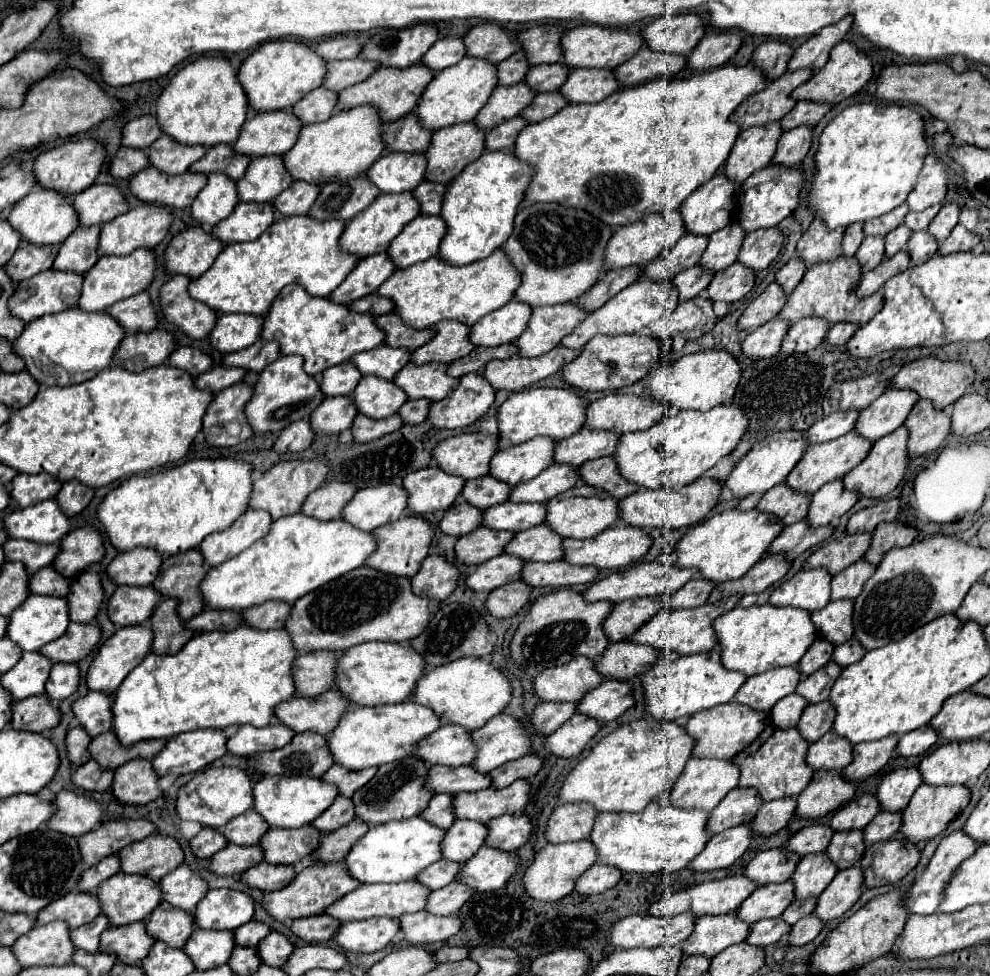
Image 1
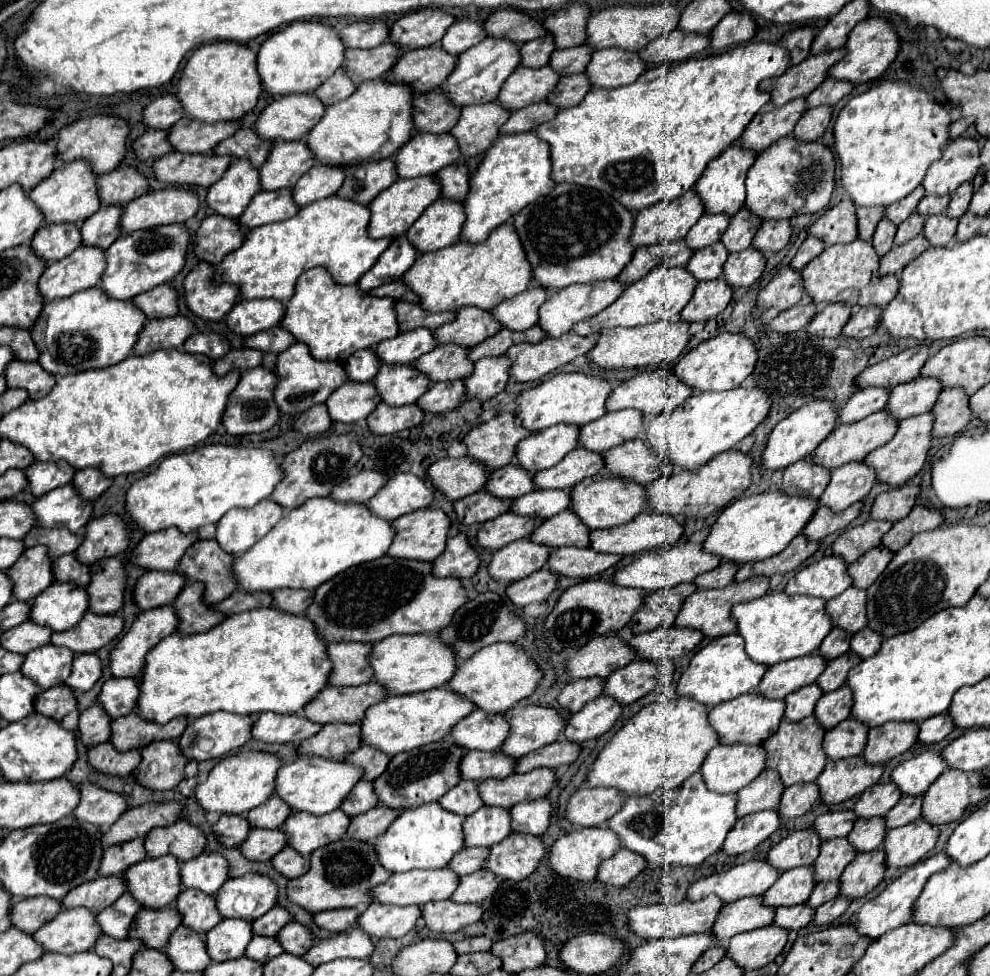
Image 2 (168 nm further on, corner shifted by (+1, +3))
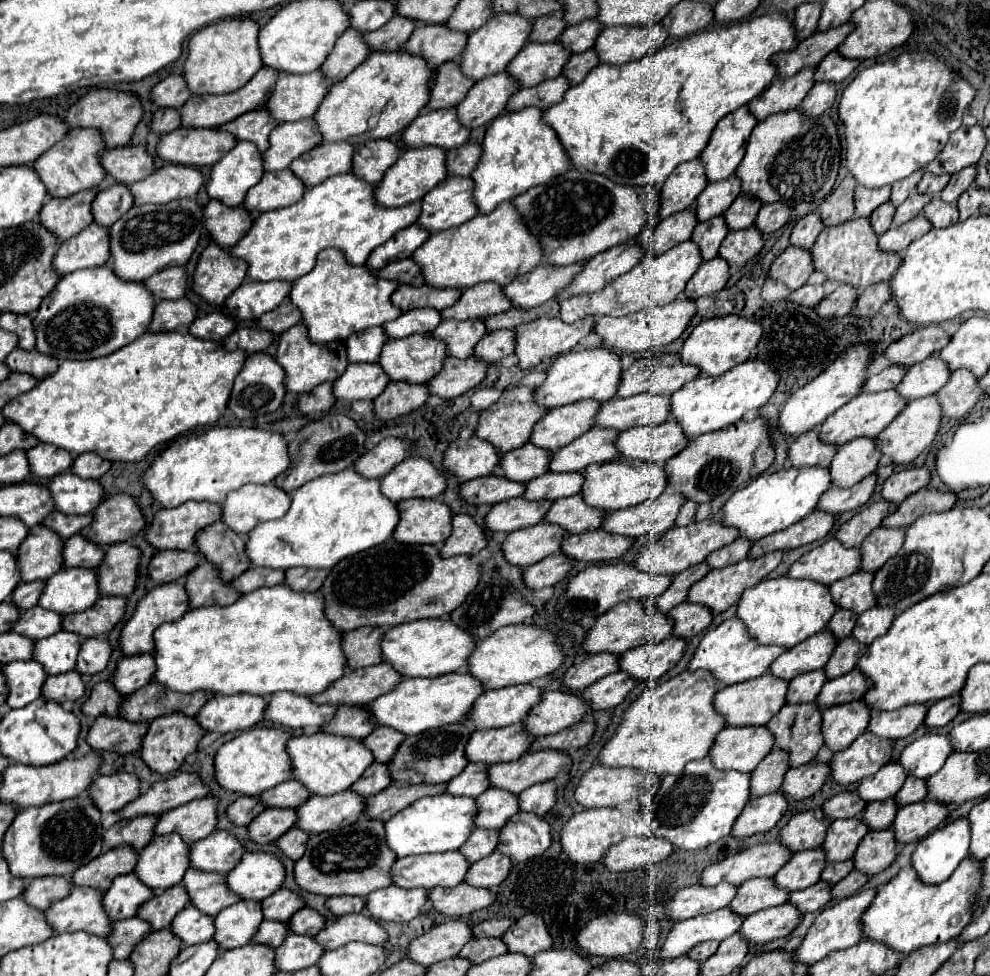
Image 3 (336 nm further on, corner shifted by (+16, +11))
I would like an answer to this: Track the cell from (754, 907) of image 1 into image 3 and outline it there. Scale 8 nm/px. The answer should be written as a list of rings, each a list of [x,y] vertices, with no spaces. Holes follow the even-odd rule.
[[[822,848],[802,850],[794,854],[794,858],[774,876],[774,880],[780,888],[788,888],[790,892],[804,890],[820,882],[824,866],[826,866],[826,856]]]

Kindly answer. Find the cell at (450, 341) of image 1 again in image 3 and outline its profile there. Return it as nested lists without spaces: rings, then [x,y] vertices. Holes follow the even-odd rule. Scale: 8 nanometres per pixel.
[[[480,282],[480,286],[470,286],[462,292],[460,300],[442,312],[442,318],[488,318],[492,314],[506,312],[512,306],[504,290],[496,282]]]

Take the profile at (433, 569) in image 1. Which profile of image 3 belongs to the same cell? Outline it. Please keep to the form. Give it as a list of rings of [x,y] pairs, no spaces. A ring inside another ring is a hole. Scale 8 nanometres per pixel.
[[[456,514],[452,524],[454,530],[440,550],[446,558],[458,554],[478,554],[482,548],[486,548],[486,534],[470,514]]]

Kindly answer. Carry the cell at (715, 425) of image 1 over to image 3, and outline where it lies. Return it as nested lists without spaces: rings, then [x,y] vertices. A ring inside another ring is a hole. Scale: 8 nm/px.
[[[750,358],[742,364],[736,364],[732,370],[724,372],[722,376],[698,376],[696,380],[688,382],[684,388],[672,394],[672,408],[670,416],[682,424],[688,438],[696,438],[700,434],[708,434],[720,428],[726,428],[738,422],[746,412],[758,410],[768,402],[780,382],[778,370],[774,370],[768,362]]]

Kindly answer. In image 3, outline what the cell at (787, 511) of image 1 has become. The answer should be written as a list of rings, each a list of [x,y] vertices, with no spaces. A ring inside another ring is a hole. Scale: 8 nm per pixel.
[[[814,428],[806,434],[800,434],[794,438],[788,450],[788,458],[794,466],[808,466],[808,464],[820,464],[830,466],[838,446],[826,444],[820,440],[820,428]]]

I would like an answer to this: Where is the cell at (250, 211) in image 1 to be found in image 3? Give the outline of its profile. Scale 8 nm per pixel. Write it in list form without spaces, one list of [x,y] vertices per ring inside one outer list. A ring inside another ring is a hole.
[[[286,168],[282,172],[266,172],[262,180],[248,192],[244,200],[244,208],[260,214],[284,206],[296,204],[306,192],[306,186],[296,174]]]

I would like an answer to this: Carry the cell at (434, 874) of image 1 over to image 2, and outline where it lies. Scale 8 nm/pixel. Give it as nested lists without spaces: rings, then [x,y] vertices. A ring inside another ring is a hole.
[[[463,848],[461,852],[455,854],[455,858],[451,858],[447,868],[453,870],[457,876],[477,872],[477,870],[483,868],[487,854],[489,854],[489,848]]]

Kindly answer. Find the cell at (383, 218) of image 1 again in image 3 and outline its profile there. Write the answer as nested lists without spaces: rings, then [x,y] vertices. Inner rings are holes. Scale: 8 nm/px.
[[[424,146],[424,148],[416,148],[416,150],[406,150],[396,160],[396,164],[386,172],[384,180],[376,186],[376,200],[388,208],[416,202],[416,200],[424,198],[424,194],[428,194],[446,176],[448,176],[448,170],[446,170],[446,150],[444,148]]]

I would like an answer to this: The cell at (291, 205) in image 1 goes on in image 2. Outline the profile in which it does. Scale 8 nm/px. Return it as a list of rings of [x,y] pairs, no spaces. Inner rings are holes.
[[[315,164],[307,170],[293,188],[293,198],[297,206],[307,206],[311,202],[333,196],[335,190],[343,184],[343,168],[329,168]]]

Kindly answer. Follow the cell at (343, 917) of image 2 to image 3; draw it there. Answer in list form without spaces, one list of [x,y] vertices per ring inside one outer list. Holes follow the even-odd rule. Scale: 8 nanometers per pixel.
[[[332,896],[326,906],[334,916],[344,916],[350,912],[362,912],[366,908],[366,898],[360,896]]]

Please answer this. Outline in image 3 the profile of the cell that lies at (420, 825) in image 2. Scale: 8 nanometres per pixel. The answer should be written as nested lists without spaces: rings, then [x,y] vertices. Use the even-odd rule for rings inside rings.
[[[452,794],[426,796],[416,800],[412,806],[408,806],[406,810],[402,810],[400,814],[392,816],[386,822],[386,842],[398,854],[398,858],[412,856],[412,854],[458,850],[476,828],[474,826],[476,812],[478,812],[476,798],[452,796]]]

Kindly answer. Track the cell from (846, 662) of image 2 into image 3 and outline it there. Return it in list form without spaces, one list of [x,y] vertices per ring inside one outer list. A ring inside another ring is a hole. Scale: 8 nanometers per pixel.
[[[844,638],[840,642],[840,646],[836,646],[832,658],[828,660],[828,666],[824,666],[824,672],[828,674],[828,678],[838,678],[848,674],[850,670],[856,668],[860,656],[868,650],[868,646],[860,644],[854,638]]]

